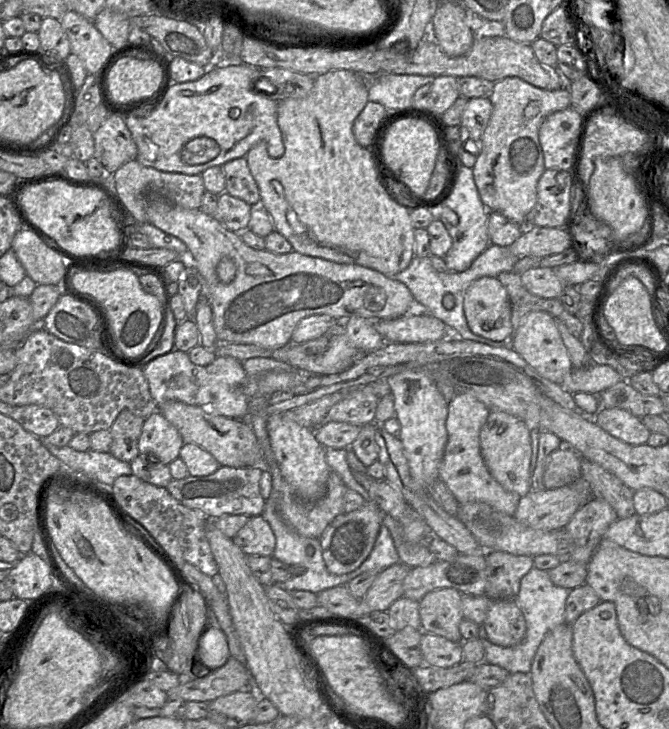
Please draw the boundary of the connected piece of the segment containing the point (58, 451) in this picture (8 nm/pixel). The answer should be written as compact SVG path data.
M46 445L48 451L57 457L64 469L84 476L97 484L111 488L119 476L130 476L130 463L115 458L109 452L88 450L79 452L69 445L56 447Z

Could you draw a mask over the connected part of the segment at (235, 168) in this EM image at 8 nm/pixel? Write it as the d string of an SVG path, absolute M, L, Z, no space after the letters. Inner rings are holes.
M245 157L237 158L223 166L225 192L239 198L251 207L260 207L259 188L254 180Z

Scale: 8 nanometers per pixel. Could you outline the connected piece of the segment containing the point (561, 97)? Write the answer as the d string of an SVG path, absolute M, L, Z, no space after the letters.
M507 77L490 84L489 100L493 111L480 142L480 151L472 172L482 203L508 220L525 225L527 215L537 202L537 184L544 173L544 156L539 129L546 118L571 105L568 88L548 91L520 78Z

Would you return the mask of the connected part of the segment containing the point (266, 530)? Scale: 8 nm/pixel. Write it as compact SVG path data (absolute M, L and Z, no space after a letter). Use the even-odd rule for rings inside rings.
M261 516L250 517L248 523L232 539L246 556L273 556L276 538Z

